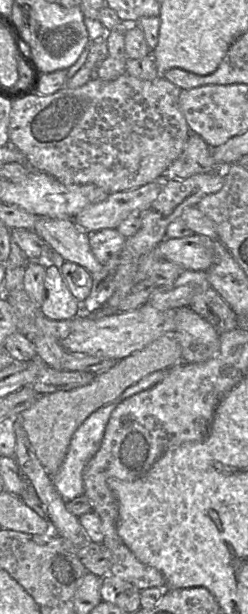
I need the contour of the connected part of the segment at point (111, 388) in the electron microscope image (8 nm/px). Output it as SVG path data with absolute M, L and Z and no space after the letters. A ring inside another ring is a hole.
M164 335L142 350L118 361L109 370L96 374L88 385L40 396L28 410L21 413L20 423L46 472L50 476L57 473L75 431L93 412L116 400L128 387L149 374L169 370L182 361L182 350L178 341L171 335Z

